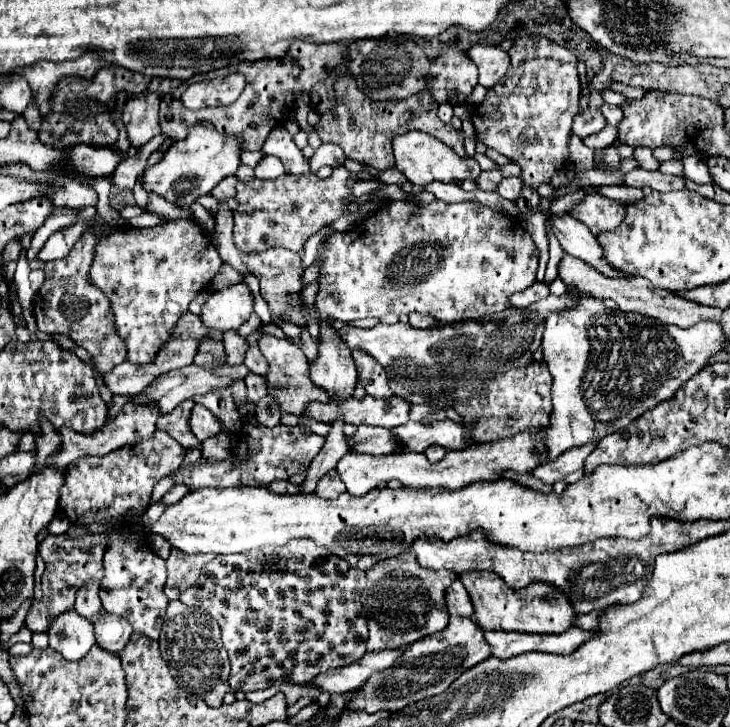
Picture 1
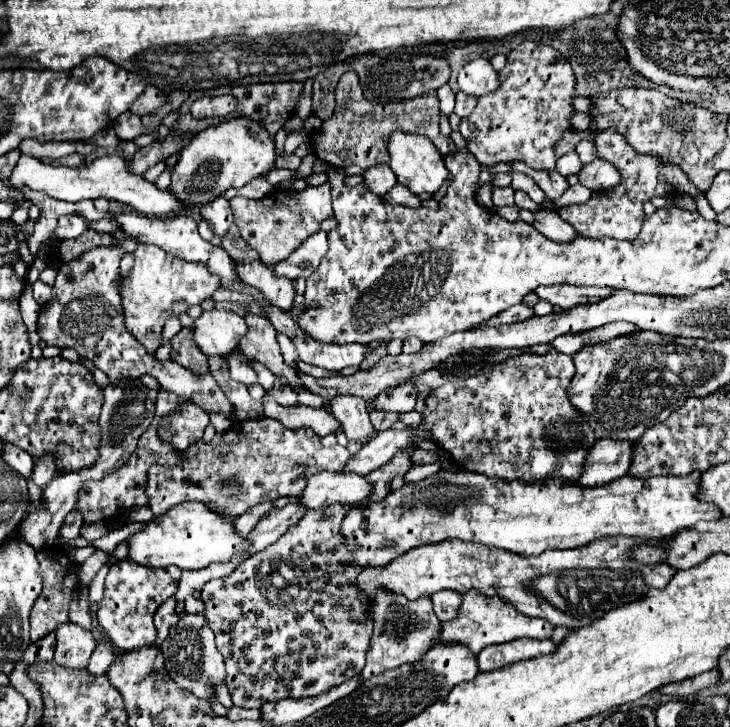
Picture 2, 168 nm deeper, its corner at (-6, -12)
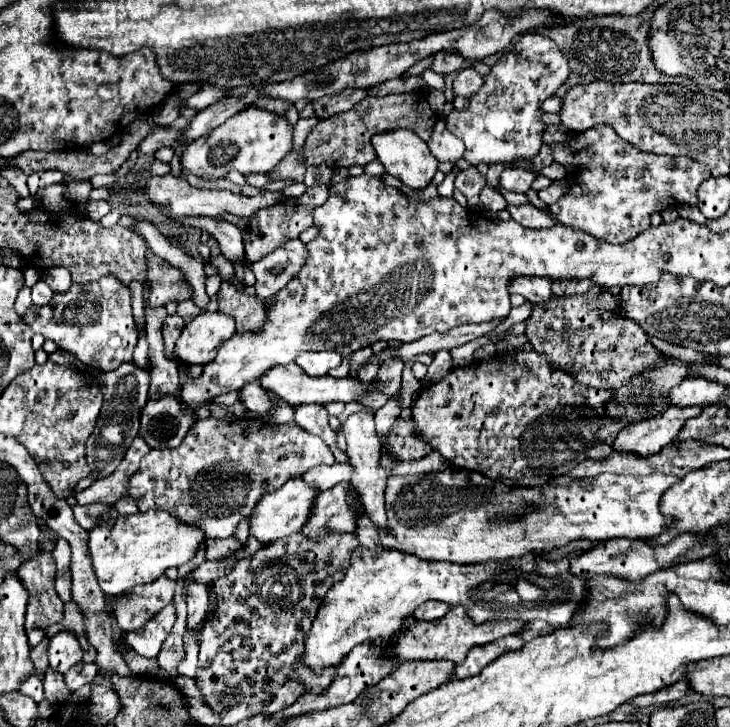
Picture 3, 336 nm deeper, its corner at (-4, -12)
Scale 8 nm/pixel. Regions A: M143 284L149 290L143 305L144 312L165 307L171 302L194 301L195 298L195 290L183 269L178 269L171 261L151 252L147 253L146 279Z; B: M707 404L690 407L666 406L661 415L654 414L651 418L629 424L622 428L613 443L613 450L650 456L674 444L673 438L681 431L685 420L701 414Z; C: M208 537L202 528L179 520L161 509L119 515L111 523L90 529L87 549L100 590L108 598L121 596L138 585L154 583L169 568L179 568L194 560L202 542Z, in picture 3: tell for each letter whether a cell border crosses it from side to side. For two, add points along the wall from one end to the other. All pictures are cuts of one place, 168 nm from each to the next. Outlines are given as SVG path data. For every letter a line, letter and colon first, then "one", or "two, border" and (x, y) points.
A: one
B: one
C: one

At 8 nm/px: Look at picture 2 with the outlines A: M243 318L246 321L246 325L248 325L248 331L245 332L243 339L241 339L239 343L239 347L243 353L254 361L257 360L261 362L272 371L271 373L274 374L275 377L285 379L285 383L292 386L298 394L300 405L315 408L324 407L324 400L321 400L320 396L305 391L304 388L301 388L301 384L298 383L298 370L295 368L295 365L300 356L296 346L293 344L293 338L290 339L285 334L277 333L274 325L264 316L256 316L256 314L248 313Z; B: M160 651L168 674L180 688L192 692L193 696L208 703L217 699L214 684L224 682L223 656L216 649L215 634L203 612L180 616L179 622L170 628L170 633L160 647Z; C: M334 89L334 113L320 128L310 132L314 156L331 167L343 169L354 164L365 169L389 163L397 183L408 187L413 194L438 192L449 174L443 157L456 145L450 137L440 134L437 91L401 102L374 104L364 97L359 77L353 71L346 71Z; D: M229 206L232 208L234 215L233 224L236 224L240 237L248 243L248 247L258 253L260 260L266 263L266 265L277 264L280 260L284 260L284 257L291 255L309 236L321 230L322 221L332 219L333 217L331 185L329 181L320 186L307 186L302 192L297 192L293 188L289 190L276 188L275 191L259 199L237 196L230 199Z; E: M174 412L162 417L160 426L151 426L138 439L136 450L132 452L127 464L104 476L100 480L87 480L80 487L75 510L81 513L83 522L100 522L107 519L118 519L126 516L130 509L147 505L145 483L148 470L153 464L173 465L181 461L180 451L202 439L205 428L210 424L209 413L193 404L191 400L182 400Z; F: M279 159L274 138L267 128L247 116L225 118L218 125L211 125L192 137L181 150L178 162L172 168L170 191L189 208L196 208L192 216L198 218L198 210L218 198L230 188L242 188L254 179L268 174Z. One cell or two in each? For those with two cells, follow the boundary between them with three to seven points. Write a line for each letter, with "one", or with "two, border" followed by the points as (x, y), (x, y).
A: two, border (277, 333), (275, 338), (282, 359), (294, 367)
B: one
C: two, border (442, 157), (425, 135), (397, 130), (387, 140), (386, 149), (389, 162)
D: one
E: two, border (156, 427), (157, 437), (163, 443), (179, 451)
F: one

